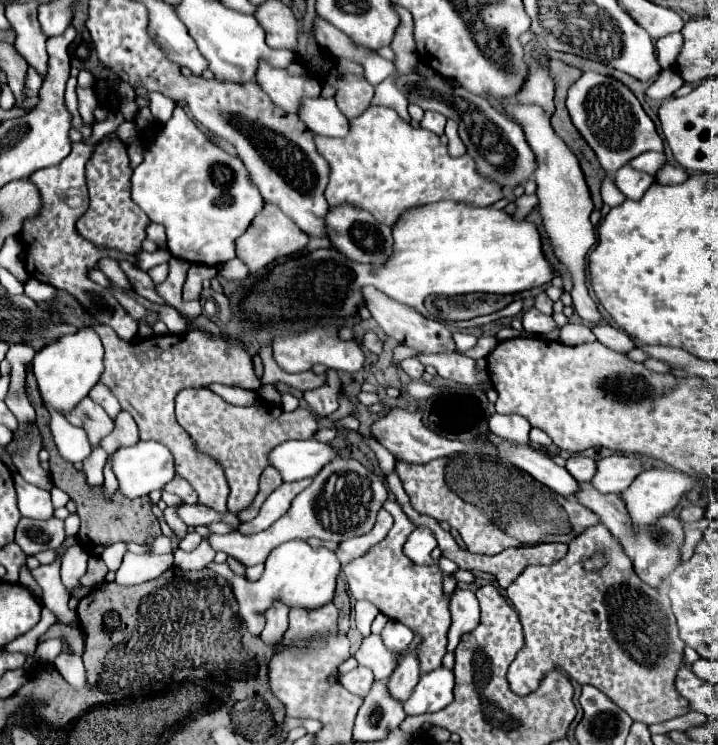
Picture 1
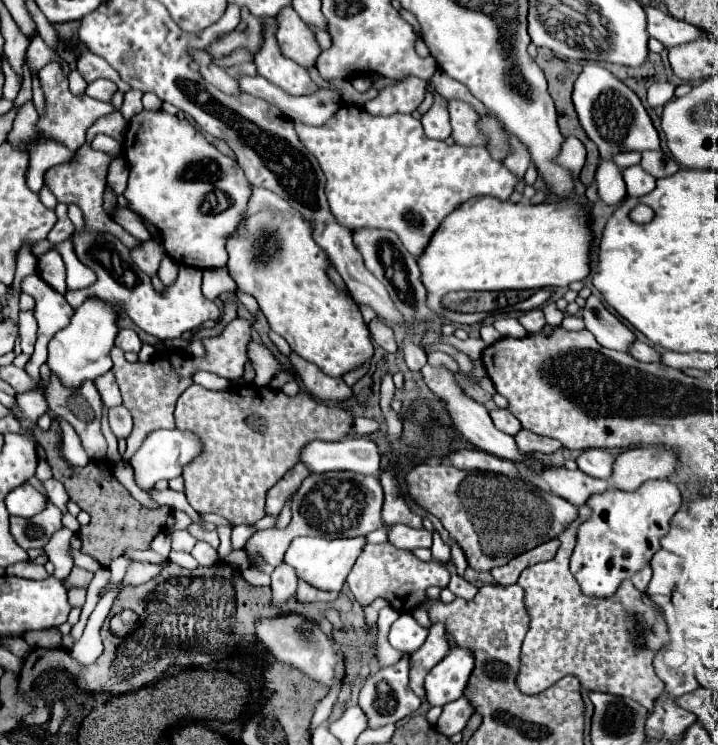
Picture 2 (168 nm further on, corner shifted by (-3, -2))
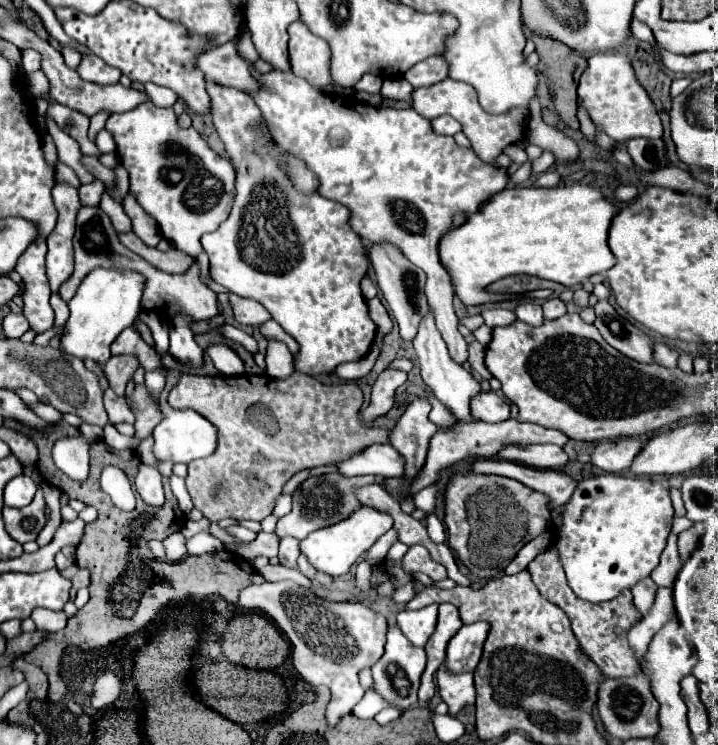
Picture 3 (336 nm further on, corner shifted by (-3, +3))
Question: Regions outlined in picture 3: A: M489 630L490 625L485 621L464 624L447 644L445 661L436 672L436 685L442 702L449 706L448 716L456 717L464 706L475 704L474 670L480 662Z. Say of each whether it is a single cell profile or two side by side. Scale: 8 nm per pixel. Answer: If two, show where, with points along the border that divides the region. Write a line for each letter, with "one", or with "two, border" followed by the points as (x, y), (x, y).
A: two, border (444, 662), (451, 672), (473, 671)

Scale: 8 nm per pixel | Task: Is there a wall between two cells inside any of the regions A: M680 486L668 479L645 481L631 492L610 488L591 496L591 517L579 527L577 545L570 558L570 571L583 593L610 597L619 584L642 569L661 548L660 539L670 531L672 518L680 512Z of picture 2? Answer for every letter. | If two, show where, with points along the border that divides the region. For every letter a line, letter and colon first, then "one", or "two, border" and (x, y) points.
A: one

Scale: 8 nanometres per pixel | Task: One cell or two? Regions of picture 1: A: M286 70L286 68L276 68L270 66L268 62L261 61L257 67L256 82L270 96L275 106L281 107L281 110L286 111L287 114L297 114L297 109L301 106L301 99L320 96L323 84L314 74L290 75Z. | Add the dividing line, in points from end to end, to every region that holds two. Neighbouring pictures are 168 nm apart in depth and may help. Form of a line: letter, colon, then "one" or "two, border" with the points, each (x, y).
A: one

